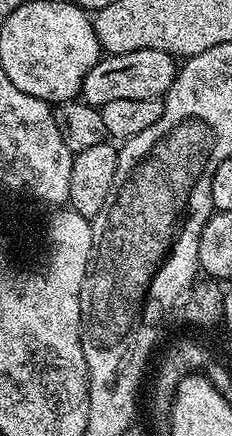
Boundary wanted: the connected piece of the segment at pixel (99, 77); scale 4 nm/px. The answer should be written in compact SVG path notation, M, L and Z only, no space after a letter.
M134 50L130 54L105 55L86 74L80 87L80 96L85 104L99 109L114 98L150 98L158 100L167 96L170 86L176 81L177 61L162 50Z

